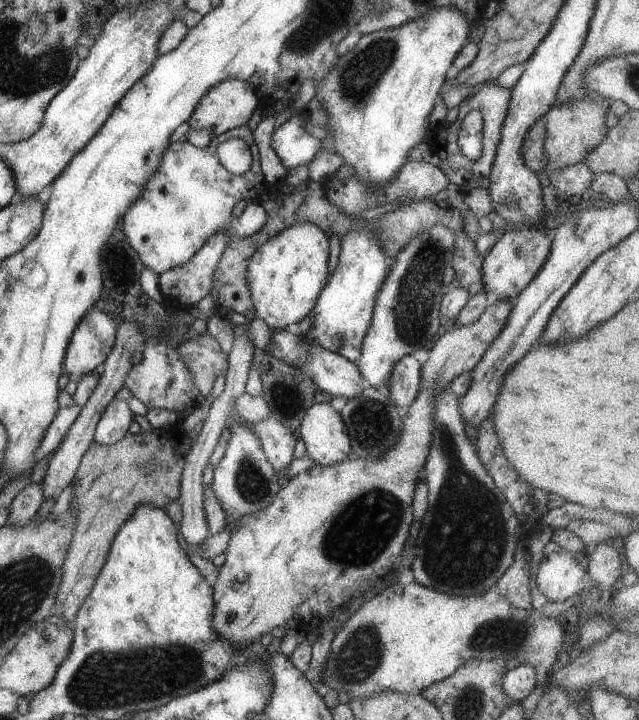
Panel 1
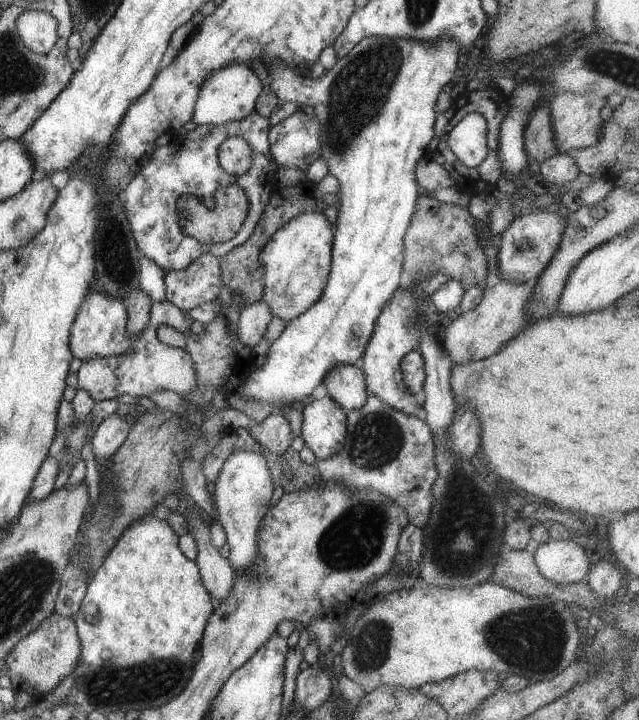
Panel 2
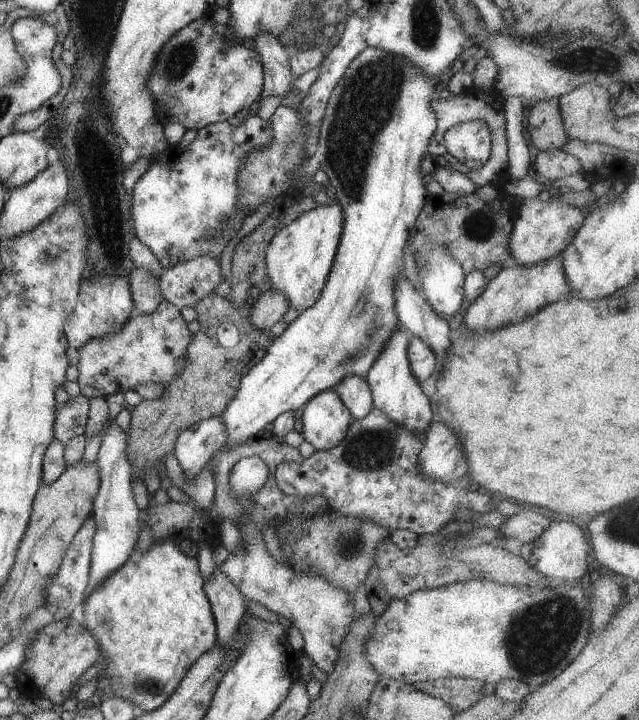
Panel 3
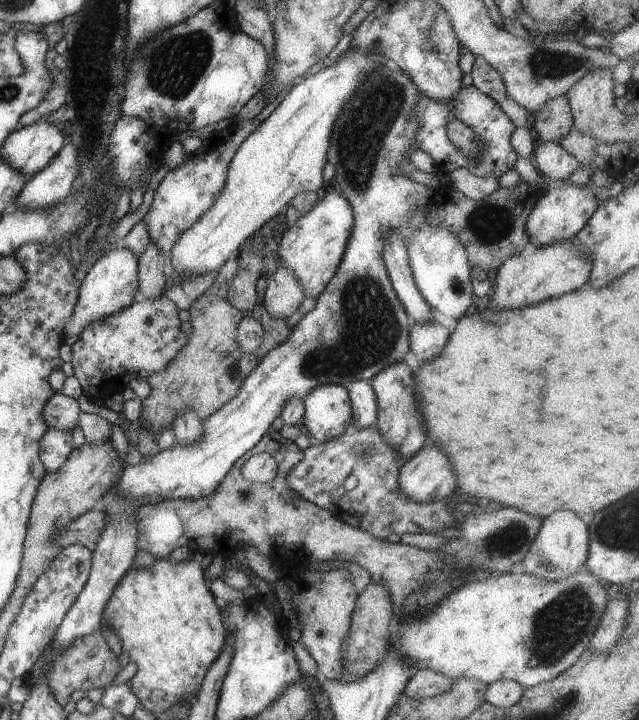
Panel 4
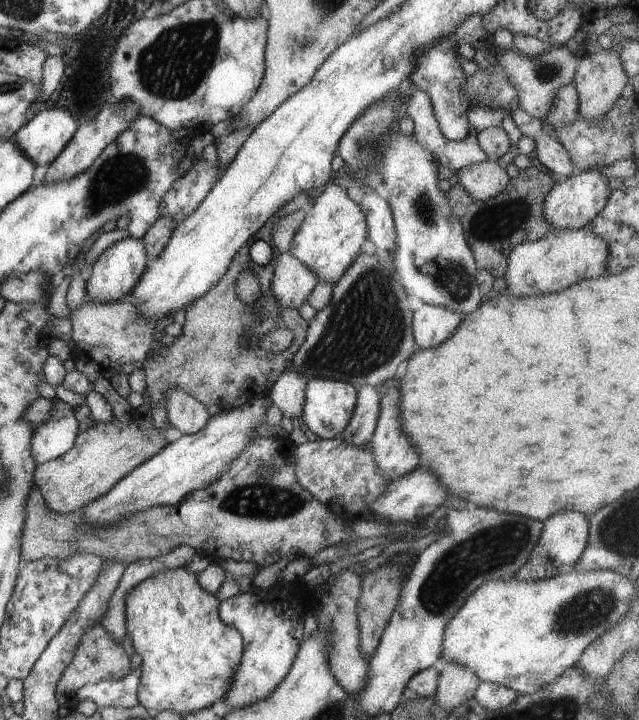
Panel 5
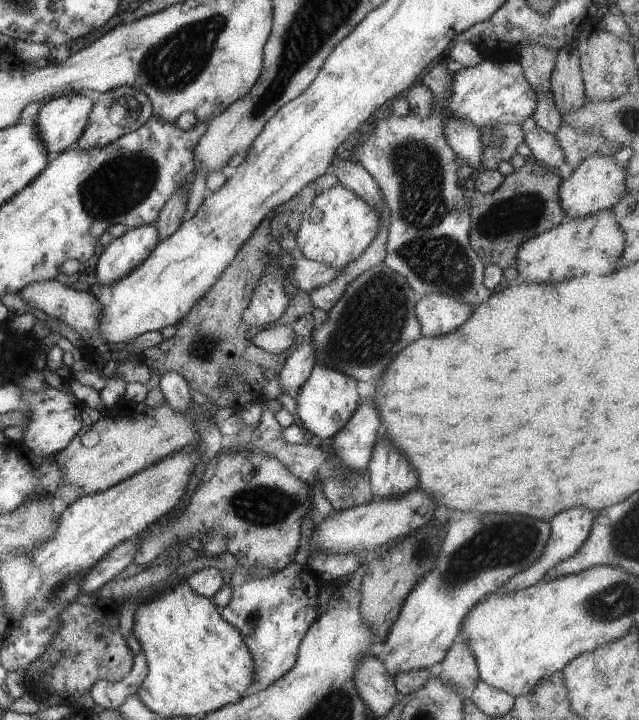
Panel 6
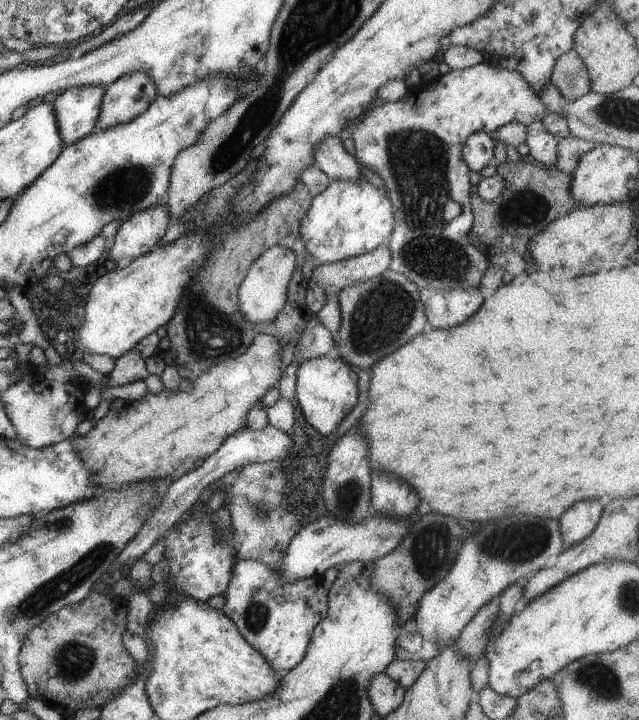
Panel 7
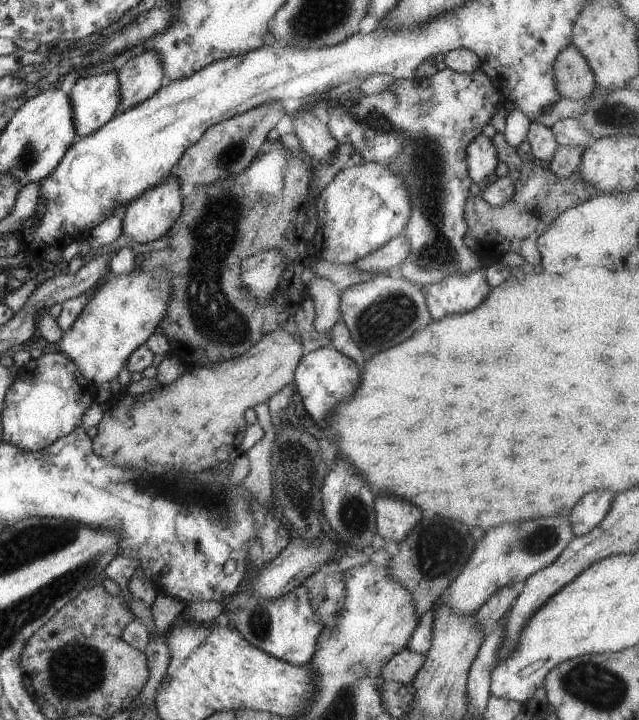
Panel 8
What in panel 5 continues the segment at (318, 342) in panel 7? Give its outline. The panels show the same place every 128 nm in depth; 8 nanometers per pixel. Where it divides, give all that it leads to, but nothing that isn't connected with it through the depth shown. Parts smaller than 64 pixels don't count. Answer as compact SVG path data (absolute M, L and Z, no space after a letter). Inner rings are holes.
M291 366L271 382L271 401L287 419L302 418L307 380Z

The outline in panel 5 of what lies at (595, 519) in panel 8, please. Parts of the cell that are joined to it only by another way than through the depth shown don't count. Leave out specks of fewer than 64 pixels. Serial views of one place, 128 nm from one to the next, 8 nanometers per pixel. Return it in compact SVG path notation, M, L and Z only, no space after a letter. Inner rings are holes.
M557 512L543 521L538 542L531 550L528 560L517 570L518 580L535 581L555 577L561 571L573 569L585 551L589 537L588 516L581 512Z

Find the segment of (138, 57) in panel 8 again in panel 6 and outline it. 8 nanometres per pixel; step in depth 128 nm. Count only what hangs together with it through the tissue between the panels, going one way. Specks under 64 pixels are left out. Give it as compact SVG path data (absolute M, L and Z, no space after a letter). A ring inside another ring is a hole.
M118 87L104 94L99 93L95 95L86 128L76 144L83 151L112 144L126 133L134 132L134 129L142 127L152 115L150 99L139 89Z

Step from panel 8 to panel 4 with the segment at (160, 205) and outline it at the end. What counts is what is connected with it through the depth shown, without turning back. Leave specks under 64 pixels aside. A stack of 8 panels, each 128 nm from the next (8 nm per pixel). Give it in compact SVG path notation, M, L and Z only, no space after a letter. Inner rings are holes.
M123 245L102 255L88 270L79 289L77 301L63 328L63 342L72 346L89 324L104 320L129 307L136 296L138 284L138 257Z

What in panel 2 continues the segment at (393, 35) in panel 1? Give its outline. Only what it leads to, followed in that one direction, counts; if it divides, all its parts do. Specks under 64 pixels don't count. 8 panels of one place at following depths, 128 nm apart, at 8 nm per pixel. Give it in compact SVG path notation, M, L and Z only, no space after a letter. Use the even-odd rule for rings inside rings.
M364 37L346 56L339 58L336 64L329 71L325 71L322 76L315 79L303 76L294 68L287 67L281 61L277 61L276 65L271 65L268 69L267 82L271 86L271 91L276 94L277 98L284 102L296 102L297 104L308 104L315 110L319 123L317 137L321 140L321 156L326 158L329 166L329 174L336 176L339 180L339 202L340 208L337 209L338 220L333 236L331 271L328 275L326 286L324 287L321 299L313 304L305 313L298 318L286 324L285 330L280 334L278 339L269 347L265 363L260 369L251 372L244 384L241 385L242 390L247 397L257 400L264 404L273 404L278 407L280 402L286 404L300 402L303 398L312 394L316 386L323 382L326 373L334 366L340 363L359 364L360 356L370 340L375 327L378 316L380 316L383 304L386 304L396 292L400 284L400 272L403 270L403 246L404 235L408 228L409 222L413 218L416 208L417 198L422 194L418 183L415 179L416 163L424 156L427 156L427 146L434 134L435 112L434 105L438 94L443 89L448 89L455 81L453 72L458 68L458 56L460 56L460 47L456 41L448 37L442 37L437 41L419 41L406 37Z

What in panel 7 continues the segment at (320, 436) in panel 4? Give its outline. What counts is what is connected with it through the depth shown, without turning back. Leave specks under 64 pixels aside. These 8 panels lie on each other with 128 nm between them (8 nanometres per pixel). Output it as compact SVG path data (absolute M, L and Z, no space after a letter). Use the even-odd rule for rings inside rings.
M333 353L303 362L296 372L296 394L308 424L330 438L340 422L352 412L358 402L358 375L355 369Z

